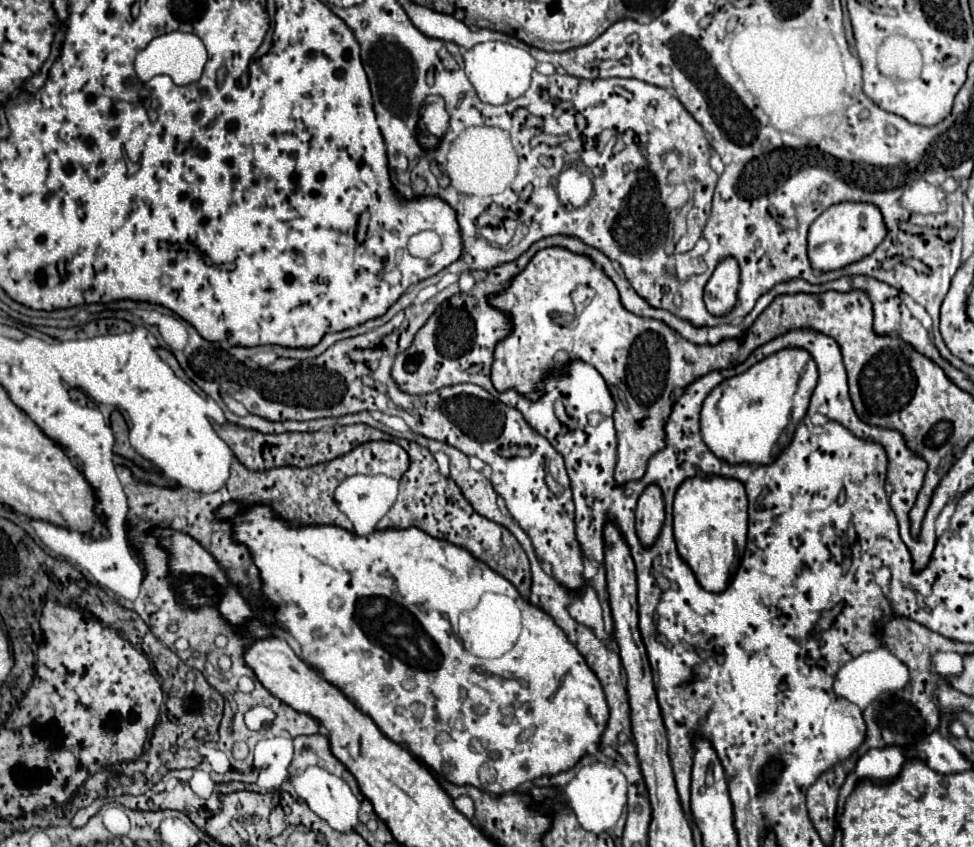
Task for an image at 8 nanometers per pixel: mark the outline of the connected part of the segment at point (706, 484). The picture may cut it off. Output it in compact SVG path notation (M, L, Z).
M694 476L682 482L674 498L674 540L680 558L708 592L724 592L740 566L746 548L748 500L738 480L720 476Z

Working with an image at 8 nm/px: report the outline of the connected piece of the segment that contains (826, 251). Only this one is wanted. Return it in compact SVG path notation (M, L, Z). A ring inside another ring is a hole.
M840 202L822 212L808 230L808 258L810 266L820 272L844 268L870 256L886 238L886 226L880 210L866 202Z

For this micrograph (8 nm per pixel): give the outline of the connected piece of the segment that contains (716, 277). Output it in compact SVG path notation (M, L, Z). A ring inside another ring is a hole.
M728 258L722 260L704 290L704 302L712 316L728 314L738 300L738 282L740 282L740 268L736 260Z

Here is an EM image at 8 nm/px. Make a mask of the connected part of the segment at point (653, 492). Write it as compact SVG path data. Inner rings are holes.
M648 486L636 506L636 534L644 548L650 548L664 522L664 500L658 486Z

